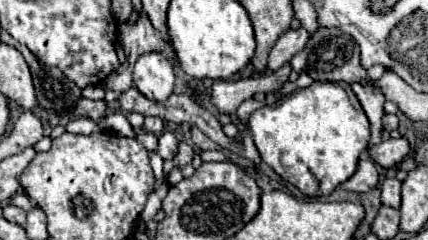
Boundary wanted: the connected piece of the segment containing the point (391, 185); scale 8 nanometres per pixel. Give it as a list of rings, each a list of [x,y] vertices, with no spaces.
[[[388,178],[382,182],[380,190],[382,190],[382,204],[384,206],[400,208],[400,186],[402,186],[402,182],[398,182],[396,178]]]

